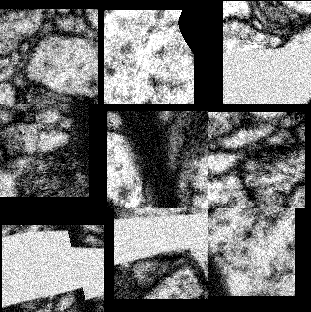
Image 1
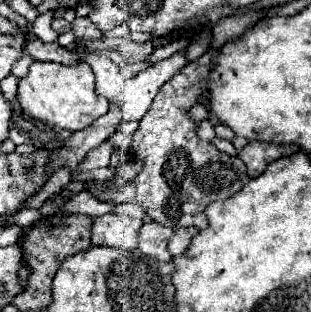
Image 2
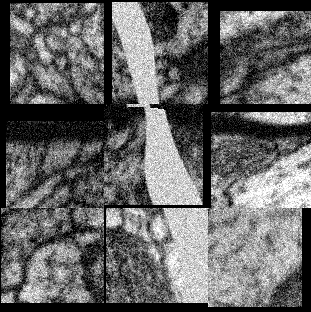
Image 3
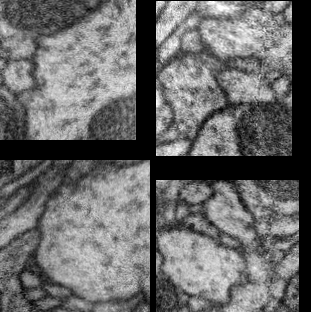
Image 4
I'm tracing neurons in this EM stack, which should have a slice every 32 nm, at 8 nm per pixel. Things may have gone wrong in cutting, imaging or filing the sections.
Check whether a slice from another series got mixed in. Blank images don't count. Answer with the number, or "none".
none

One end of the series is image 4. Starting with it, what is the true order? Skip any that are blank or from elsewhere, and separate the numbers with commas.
4, 1, 3, 2

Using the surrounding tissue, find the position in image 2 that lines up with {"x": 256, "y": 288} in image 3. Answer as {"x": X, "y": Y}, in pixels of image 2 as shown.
{"x": 237, "y": 302}

